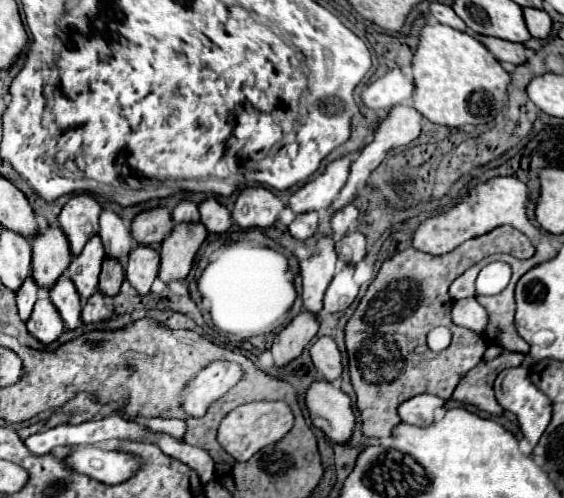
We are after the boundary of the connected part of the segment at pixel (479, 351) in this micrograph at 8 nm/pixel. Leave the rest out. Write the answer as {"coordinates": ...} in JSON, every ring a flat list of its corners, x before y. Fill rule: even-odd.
{"coordinates":[[503,225,481,237,465,241,463,245,459,245,455,251,451,251,447,255,429,255,429,253,423,253,417,249,405,249,383,263,383,267,379,269,379,275,369,285,365,297,361,299,359,307,355,309,353,317,349,319,349,323,345,327,345,343,347,343,347,351,349,351,349,371,351,371,353,387,357,391,357,409,363,419,365,437,381,439,381,437,393,435,393,427,397,427,401,423,401,419,397,415,397,407,405,399,411,399,421,393,441,395,441,391,455,391,461,377,465,377,465,373,469,373,475,365,481,363,487,343,485,343,483,335,479,335,471,329,465,329,465,327,457,327,451,321,453,301,447,291,449,291,449,285,459,275,463,275,471,265,479,263,481,259,485,259,487,255,493,255,493,253,511,253,519,259,529,259,535,255,535,247,527,239,525,233,521,233,509,225],[439,325,447,325,453,329,453,341,445,351,435,353,427,347,427,333]]}

